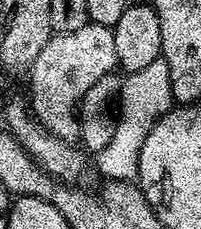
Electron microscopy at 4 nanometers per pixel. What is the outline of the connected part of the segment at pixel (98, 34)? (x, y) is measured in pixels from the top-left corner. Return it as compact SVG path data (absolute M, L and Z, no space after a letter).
M89 22L87 26L78 28L78 32L53 33L46 48L38 52L38 60L34 60L30 71L30 109L51 134L75 143L78 138L78 107L82 96L86 96L86 88L116 69L111 26L99 26L96 22Z

